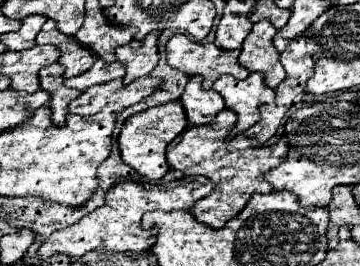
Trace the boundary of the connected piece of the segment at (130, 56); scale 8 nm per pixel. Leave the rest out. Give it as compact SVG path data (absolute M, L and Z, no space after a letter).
M158 31L148 33L142 41L130 41L128 45L116 49L118 61L126 63L124 83L148 75L158 63Z

